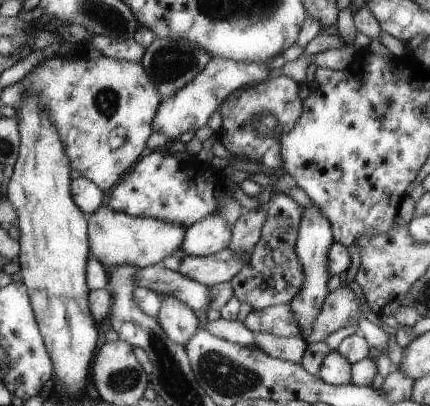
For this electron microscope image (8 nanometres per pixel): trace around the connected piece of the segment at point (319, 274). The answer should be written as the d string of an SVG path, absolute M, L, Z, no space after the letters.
M316 204L315 206L306 207L295 244L305 277L302 286L298 289L298 294L295 294L288 304L296 322L299 324L299 334L302 339L313 331L316 317L319 316L319 312L323 309L324 301L329 293L327 282L333 276L328 270L328 253L330 253L333 244L335 244L335 237L329 218L323 214Z

